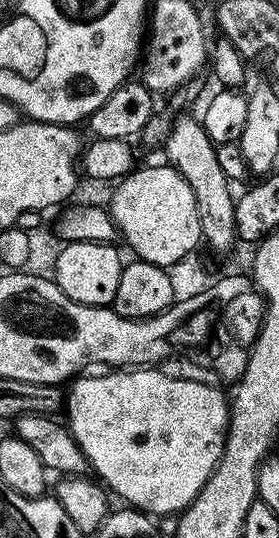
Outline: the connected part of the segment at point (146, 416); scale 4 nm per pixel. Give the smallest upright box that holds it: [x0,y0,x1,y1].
[65,369,229,517]

